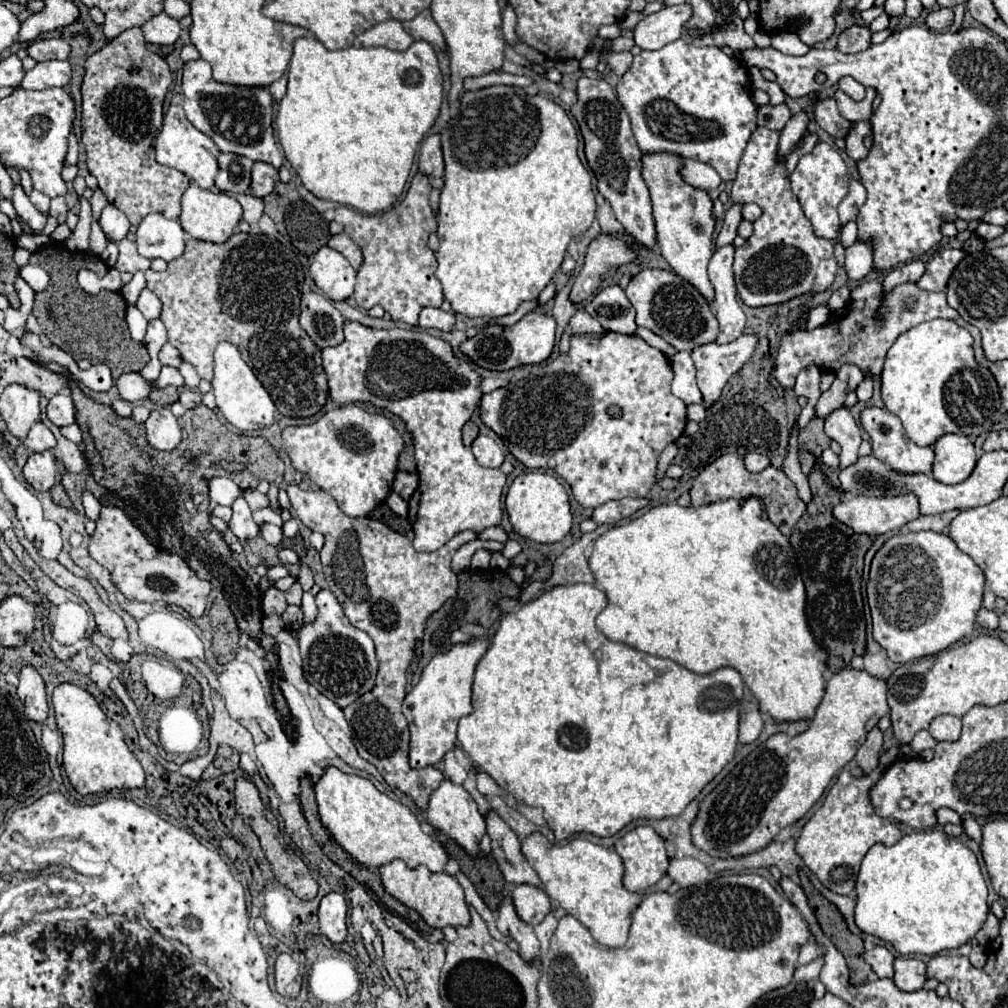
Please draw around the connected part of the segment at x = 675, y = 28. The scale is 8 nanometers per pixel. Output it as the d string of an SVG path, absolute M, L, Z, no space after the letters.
M682 3L644 17L634 27L634 43L646 51L660 49L680 37L682 25L690 19L690 15L692 15L690 5Z

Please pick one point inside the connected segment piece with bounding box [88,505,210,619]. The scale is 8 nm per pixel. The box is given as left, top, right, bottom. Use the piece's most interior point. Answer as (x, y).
(140, 570)

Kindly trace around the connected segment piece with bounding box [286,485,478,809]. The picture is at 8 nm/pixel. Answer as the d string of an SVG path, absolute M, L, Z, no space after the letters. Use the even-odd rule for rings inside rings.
M288 485L286 493L300 521L326 537L320 557L330 591L340 601L350 623L366 631L376 643L376 655L380 661L376 687L346 709L358 755L372 763L388 785L398 787L412 797L420 809L426 809L430 793L440 785L444 775L436 767L412 769L408 763L410 731L402 715L406 669L414 657L416 641L424 635L426 619L458 591L456 573L450 569L452 555L464 543L478 539L478 535L474 531L462 531L438 551L420 553L412 547L412 541L406 535L392 531L382 521L372 517L352 519L344 515L334 497L322 489L302 491L298 485Z

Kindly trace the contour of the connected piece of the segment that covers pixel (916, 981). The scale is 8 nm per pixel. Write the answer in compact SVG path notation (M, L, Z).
M898 957L894 961L894 985L900 991L918 991L926 983L926 965L920 959Z

